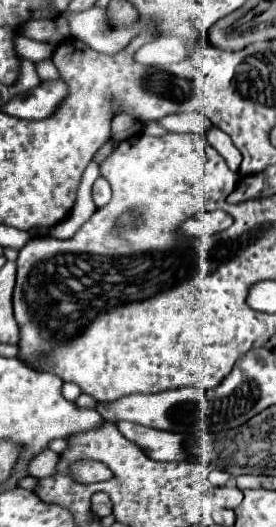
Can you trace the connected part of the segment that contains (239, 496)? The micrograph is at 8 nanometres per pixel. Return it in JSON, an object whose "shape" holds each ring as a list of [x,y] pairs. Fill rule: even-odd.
{"shape":[[[233,485],[215,487],[211,495],[213,495],[213,505],[215,507],[225,507],[225,509],[235,509],[243,501],[243,493]]]}

